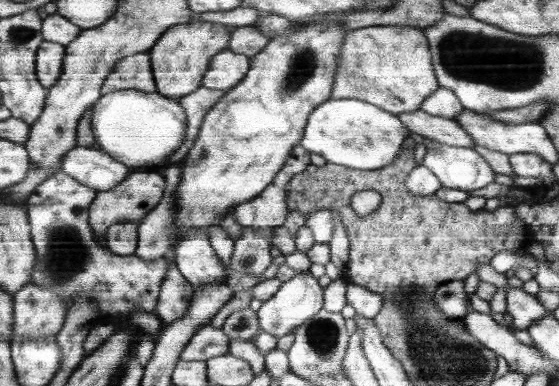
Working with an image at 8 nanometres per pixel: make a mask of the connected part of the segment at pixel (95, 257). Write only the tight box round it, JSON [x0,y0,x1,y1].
[28,170,171,322]

